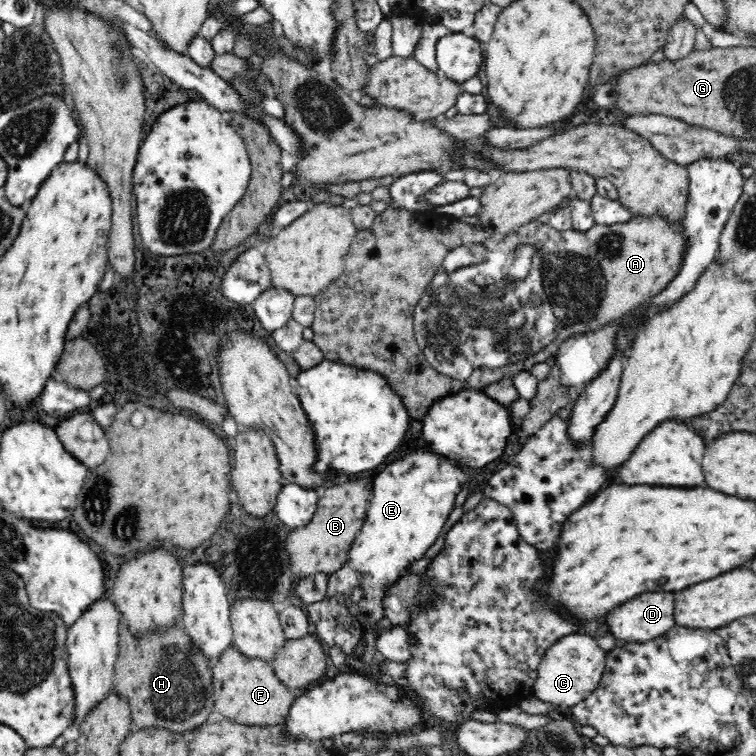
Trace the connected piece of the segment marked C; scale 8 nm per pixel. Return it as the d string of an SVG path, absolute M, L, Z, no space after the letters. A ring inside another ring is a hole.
M572 632L561 636L548 648L539 662L533 695L544 702L557 704L561 713L564 713L598 686L605 671L606 653L596 639L585 632Z

